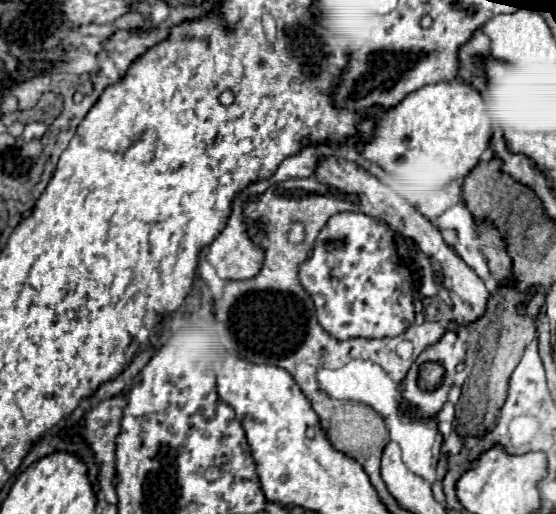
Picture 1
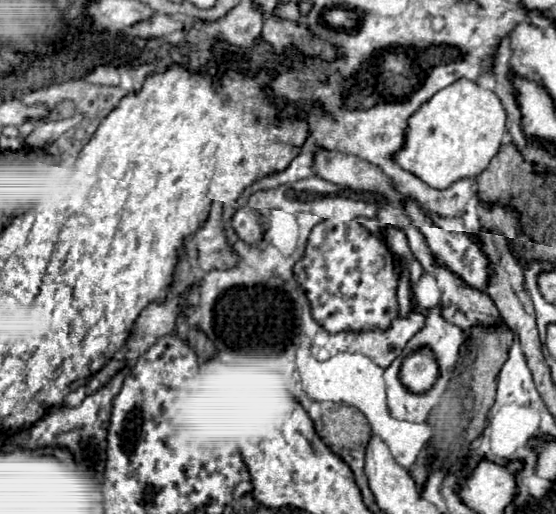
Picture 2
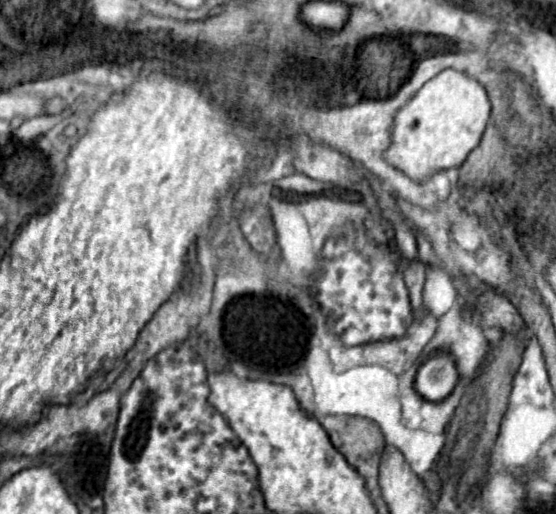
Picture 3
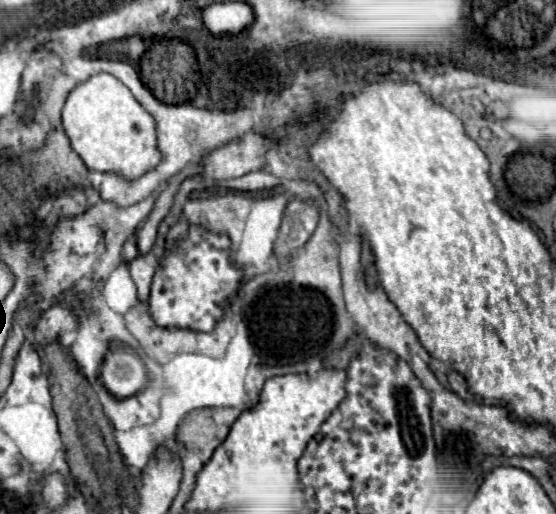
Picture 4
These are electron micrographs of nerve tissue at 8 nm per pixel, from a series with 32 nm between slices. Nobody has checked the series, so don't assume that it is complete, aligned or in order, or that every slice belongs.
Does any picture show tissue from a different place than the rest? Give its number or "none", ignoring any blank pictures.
none

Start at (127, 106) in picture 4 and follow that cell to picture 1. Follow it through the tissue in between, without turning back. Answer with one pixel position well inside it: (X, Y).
(435, 136)

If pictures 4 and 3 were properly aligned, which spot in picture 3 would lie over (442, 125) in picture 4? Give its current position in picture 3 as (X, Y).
(113, 124)

